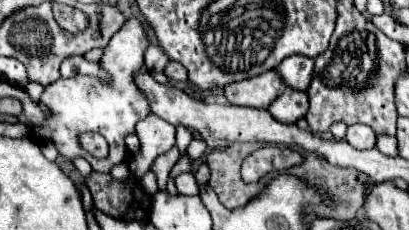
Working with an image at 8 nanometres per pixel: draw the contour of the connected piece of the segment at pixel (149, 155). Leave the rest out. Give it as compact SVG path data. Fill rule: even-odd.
M150 114L146 120L140 120L136 124L136 134L140 138L142 144L142 152L136 164L128 164L132 174L136 178L144 176L150 170L150 164L154 162L156 156L164 154L166 150L170 150L176 142L176 128L168 122L164 122L162 118L156 118L156 114Z

